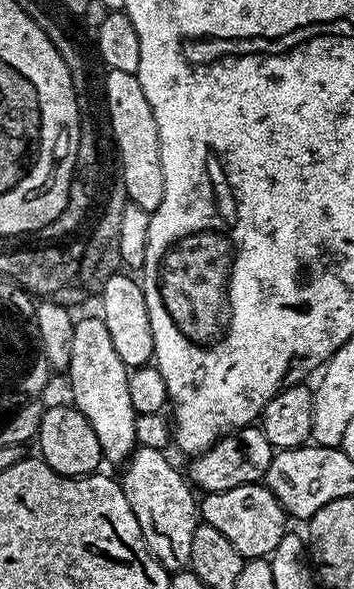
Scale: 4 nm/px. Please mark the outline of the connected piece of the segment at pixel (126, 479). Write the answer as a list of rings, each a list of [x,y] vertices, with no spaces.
[[[138,446],[124,464],[123,470],[125,470],[125,472],[123,472],[122,475],[119,475],[119,482],[121,488],[125,490],[127,501],[131,505],[131,513],[135,513],[135,521],[139,521],[139,529],[143,529],[143,537],[147,541],[147,549],[153,555],[154,559],[157,559],[159,562],[161,562],[161,566],[164,567],[166,571],[170,573],[176,573],[186,570],[186,568],[188,568],[189,562],[191,561],[191,537],[195,537],[195,529],[200,523],[199,503],[197,497],[194,497],[193,495],[195,493],[188,481],[188,478],[182,472],[180,474],[177,471],[176,467],[165,457],[165,454],[166,452],[164,450]]]

